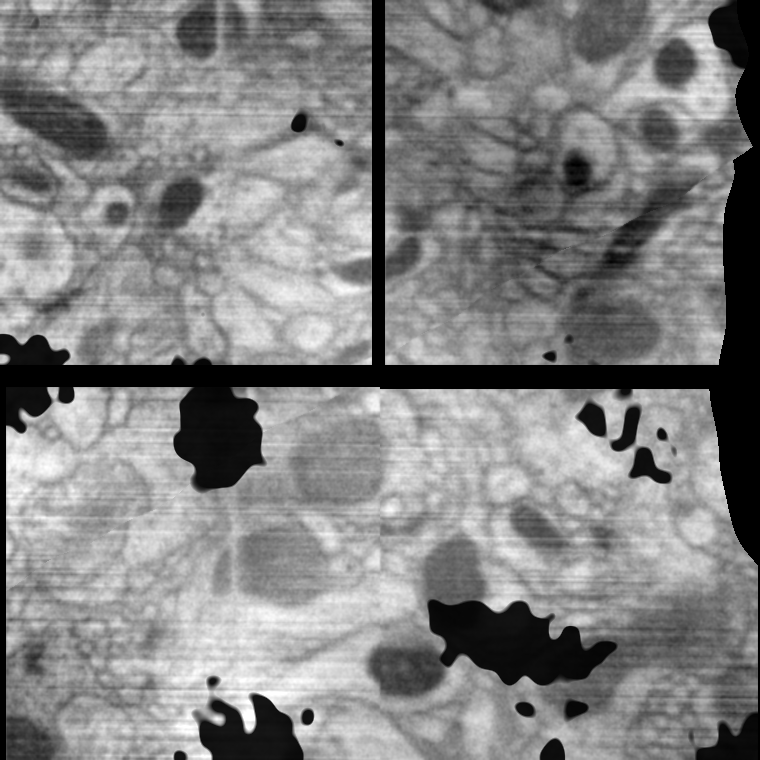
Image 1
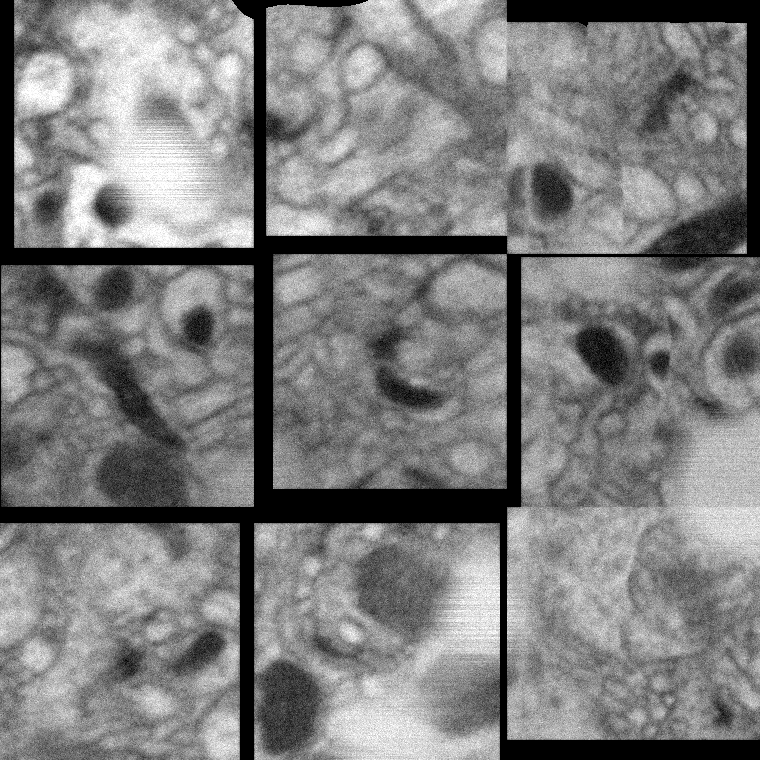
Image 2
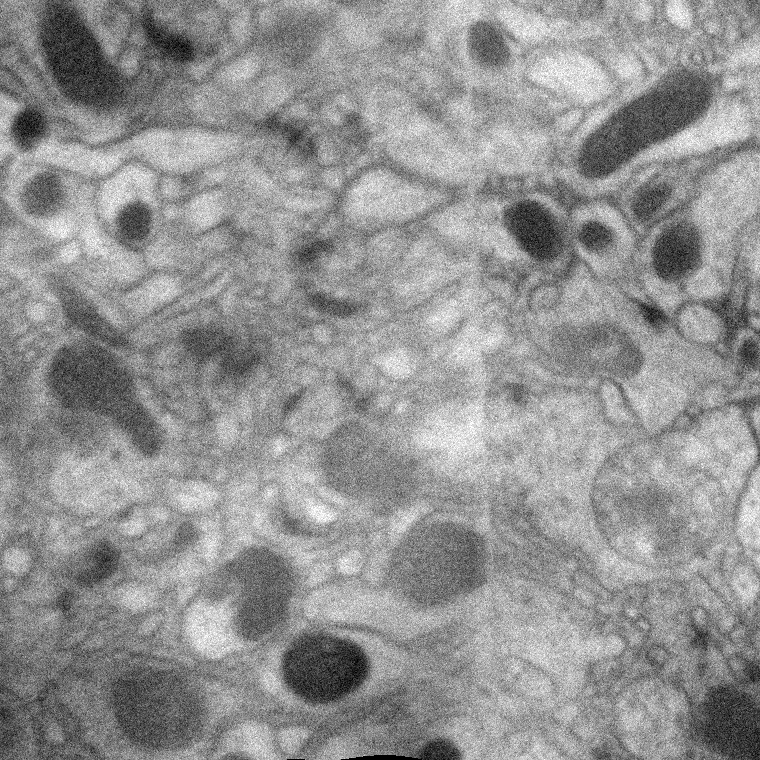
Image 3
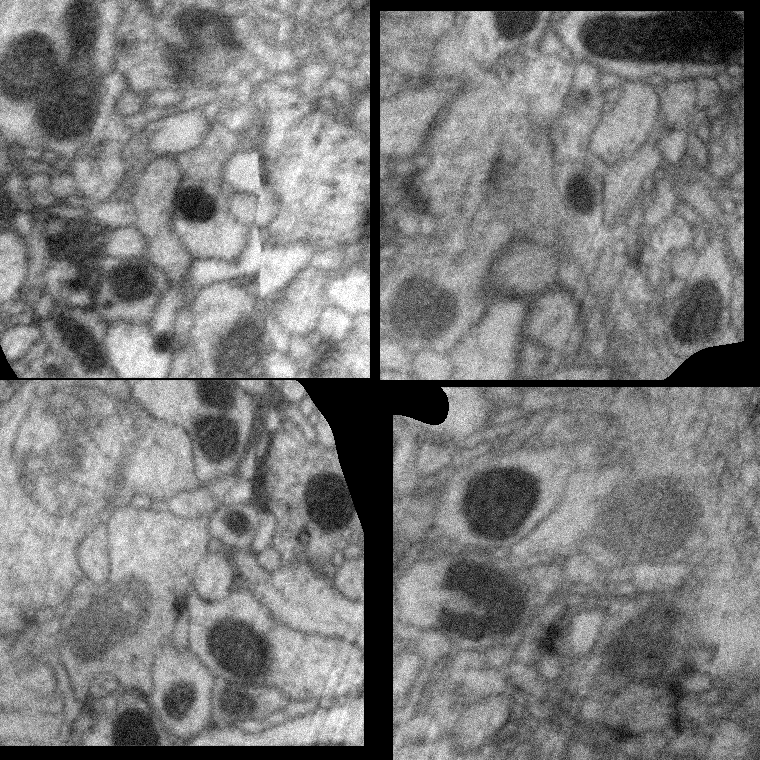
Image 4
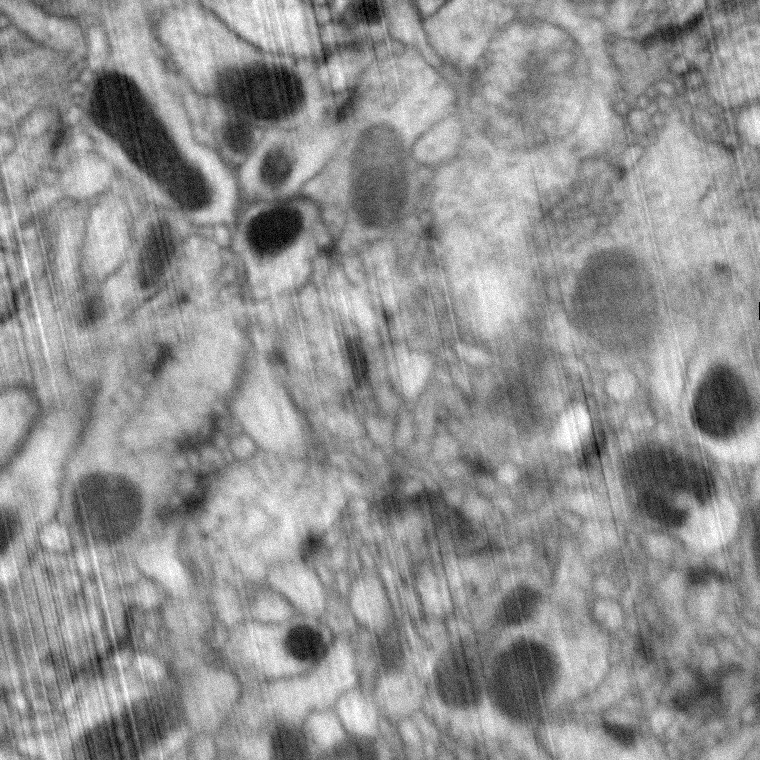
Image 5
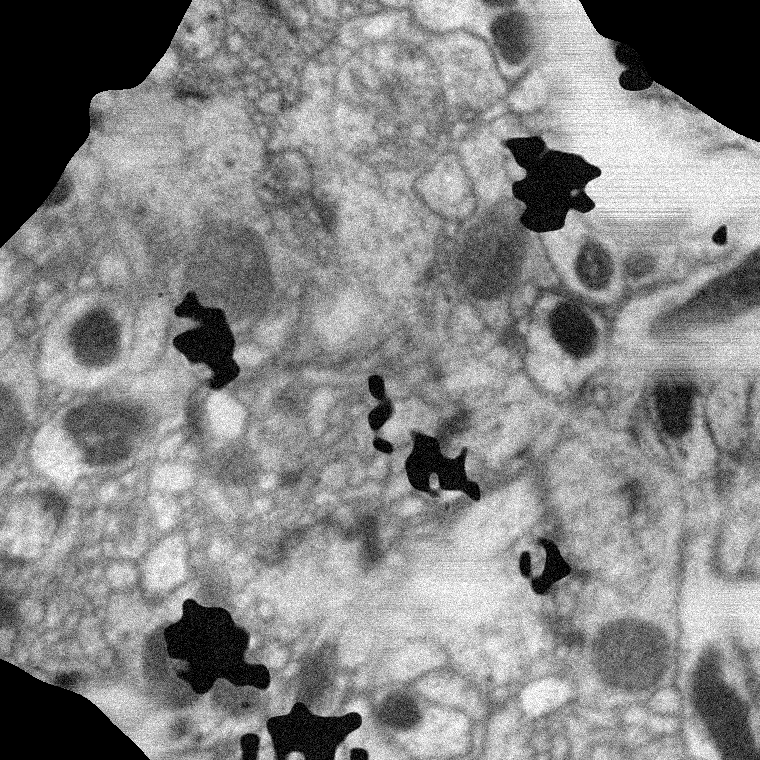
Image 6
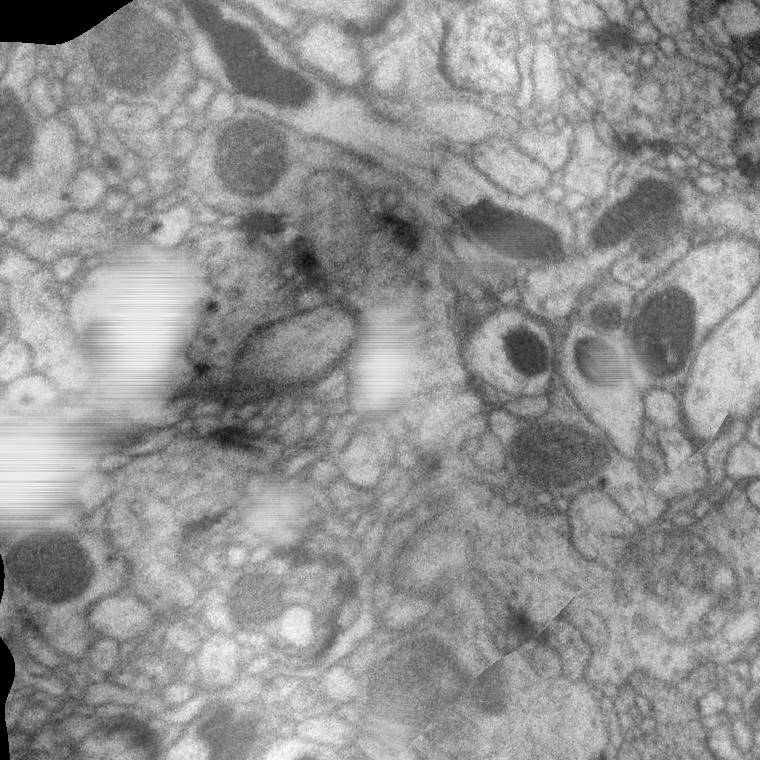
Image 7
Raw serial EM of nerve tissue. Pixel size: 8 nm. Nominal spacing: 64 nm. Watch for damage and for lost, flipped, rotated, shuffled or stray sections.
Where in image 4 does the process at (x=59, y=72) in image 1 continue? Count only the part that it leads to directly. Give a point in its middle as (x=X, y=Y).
(x=678, y=102)

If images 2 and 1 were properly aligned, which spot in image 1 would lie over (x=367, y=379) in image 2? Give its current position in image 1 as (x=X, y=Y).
(x=428, y=251)

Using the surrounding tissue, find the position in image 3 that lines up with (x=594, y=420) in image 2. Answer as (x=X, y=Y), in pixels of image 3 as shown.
(x=525, y=294)

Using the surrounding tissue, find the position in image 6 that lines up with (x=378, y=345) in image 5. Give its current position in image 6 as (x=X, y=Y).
(x=433, y=405)

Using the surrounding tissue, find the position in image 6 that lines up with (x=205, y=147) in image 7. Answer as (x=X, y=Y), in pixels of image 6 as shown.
(x=621, y=702)

